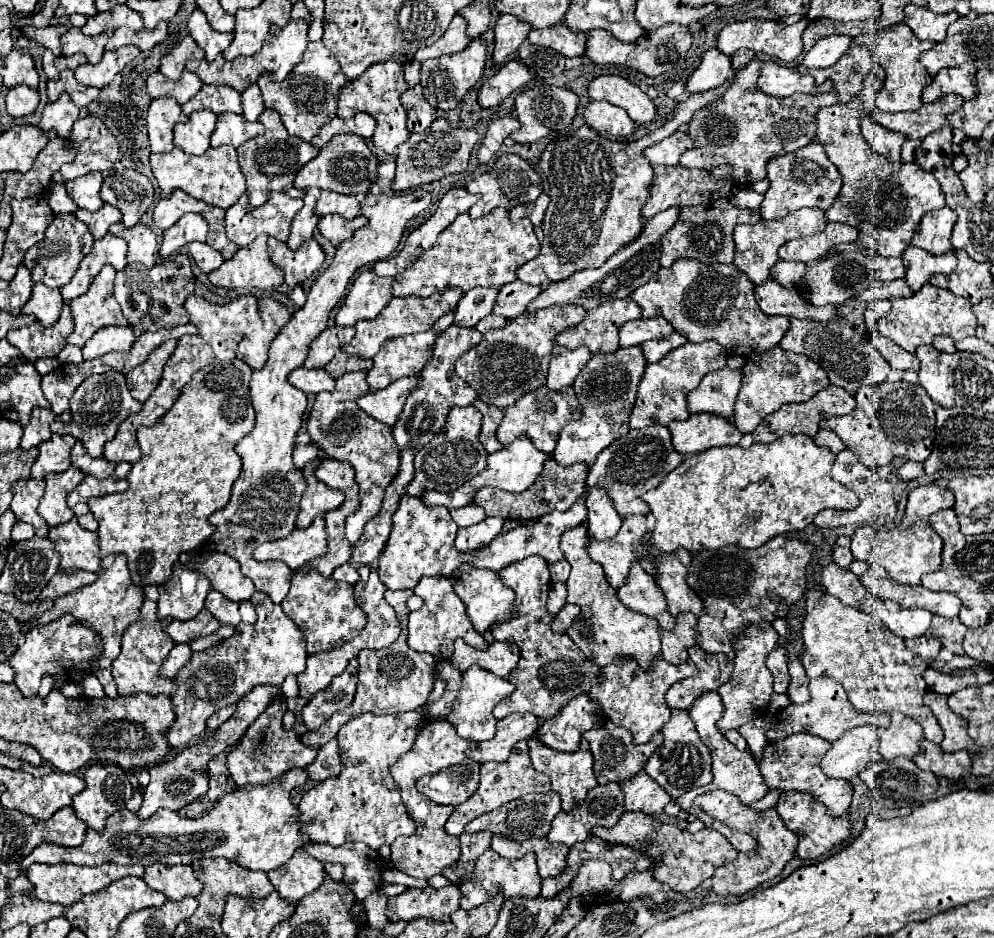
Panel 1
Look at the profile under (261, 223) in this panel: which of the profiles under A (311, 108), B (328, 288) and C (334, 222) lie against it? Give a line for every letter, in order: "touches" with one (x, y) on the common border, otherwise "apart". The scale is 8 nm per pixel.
A: apart
B: apart
C: apart

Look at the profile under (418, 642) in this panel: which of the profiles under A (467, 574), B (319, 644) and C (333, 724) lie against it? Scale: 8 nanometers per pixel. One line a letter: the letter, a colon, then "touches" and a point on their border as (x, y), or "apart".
A: touches (464, 607)
B: apart
C: touches (412, 648)

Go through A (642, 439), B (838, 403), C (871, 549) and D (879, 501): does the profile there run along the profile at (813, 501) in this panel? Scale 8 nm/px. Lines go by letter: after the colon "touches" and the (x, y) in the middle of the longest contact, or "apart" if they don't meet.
A: touches (664, 477)
B: touches (783, 435)
C: apart
D: touches (843, 486)

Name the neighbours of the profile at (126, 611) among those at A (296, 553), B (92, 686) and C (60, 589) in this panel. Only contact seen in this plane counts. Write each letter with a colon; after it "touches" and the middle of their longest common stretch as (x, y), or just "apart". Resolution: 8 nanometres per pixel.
A: apart
B: touches (100, 683)
C: touches (78, 588)

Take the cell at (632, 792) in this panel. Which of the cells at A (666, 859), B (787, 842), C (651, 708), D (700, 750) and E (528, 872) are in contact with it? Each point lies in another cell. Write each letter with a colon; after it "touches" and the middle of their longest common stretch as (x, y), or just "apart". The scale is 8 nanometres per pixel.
A: touches (644, 812)
B: apart
C: apart
D: touches (658, 784)
E: apart

